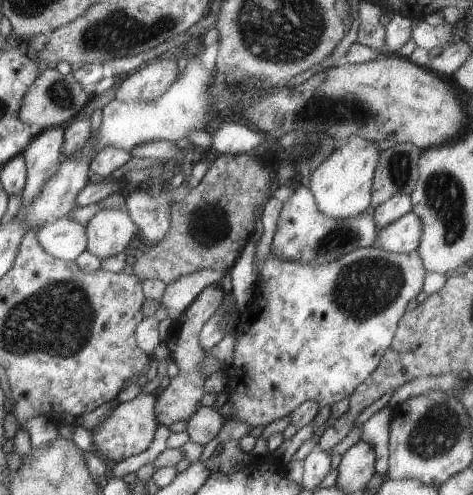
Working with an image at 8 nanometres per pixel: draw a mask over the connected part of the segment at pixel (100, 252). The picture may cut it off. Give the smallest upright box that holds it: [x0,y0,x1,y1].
[84,209,139,261]

